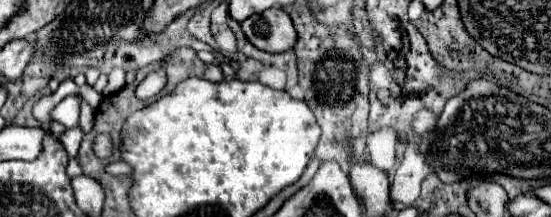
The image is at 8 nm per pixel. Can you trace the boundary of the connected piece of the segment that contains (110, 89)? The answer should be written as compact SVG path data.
M116 67L116 69L108 75L108 85L106 85L106 89L102 91L102 95L112 95L112 93L120 91L124 85L126 85L126 83L124 83L124 71L122 71L120 67Z

